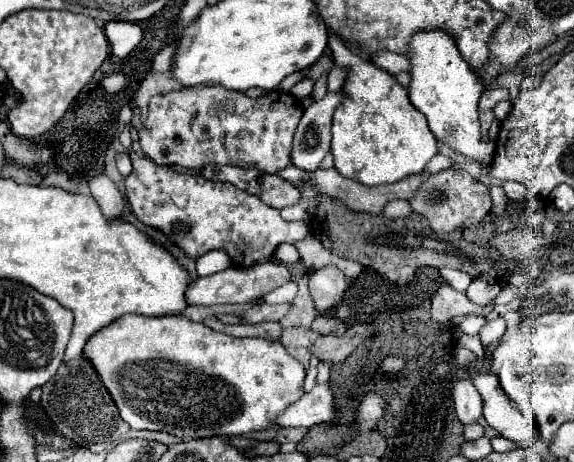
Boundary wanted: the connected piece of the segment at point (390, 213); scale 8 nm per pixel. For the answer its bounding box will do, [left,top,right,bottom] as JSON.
[381,200,413,220]

